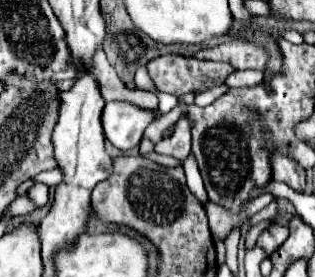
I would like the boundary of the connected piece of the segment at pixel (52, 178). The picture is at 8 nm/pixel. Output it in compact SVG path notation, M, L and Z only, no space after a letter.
M51 169L51 171L39 173L39 175L31 177L31 179L33 179L33 181L39 181L39 183L45 183L45 185L49 185L49 187L55 187L55 185L61 183L61 173L59 173L57 169Z

